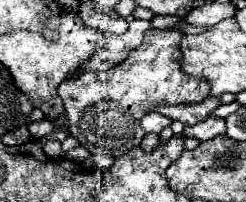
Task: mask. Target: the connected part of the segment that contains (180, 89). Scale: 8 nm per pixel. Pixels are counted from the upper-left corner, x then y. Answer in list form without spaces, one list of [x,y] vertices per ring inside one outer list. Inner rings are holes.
[[[185,19],[177,21],[169,29],[149,29],[145,31],[143,45],[133,49],[125,61],[109,71],[81,73],[75,79],[63,81],[59,85],[59,97],[63,99],[69,133],[91,153],[123,155],[133,147],[141,145],[145,131],[139,126],[141,117],[151,105],[179,105],[179,103],[199,103],[203,101],[211,87],[205,77],[193,77],[181,71],[181,31],[189,23]]]

